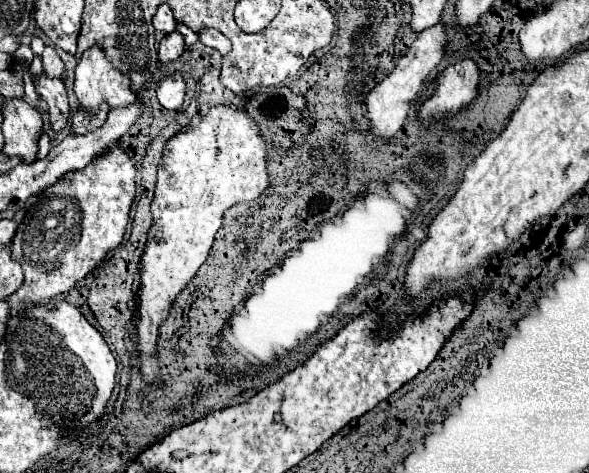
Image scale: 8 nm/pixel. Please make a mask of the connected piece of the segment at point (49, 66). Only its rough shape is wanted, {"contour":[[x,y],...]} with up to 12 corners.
{"contour":[[53,47],[43,51],[43,73],[63,79],[63,61]]}

